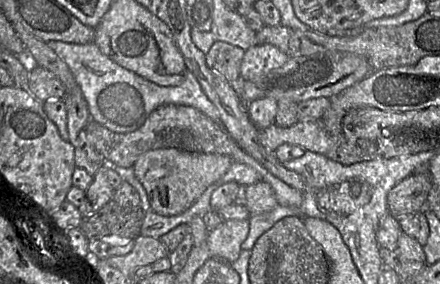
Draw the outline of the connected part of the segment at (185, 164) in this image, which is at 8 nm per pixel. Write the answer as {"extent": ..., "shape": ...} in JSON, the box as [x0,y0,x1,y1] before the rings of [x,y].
{"extent":[132,148,232,216],"shape":[[[161,148],[140,155],[132,168],[146,191],[151,210],[161,216],[175,216],[187,210],[210,185],[224,176],[232,162],[228,155]]]}

